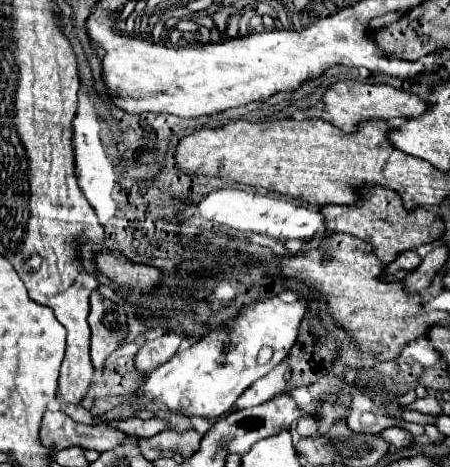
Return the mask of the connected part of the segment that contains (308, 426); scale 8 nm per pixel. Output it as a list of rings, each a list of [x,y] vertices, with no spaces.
[[[304,416],[304,418],[300,418],[298,420],[298,424],[296,424],[296,432],[300,434],[300,436],[314,436],[316,432],[318,432],[318,424],[316,424],[318,420],[314,418],[314,416]]]

